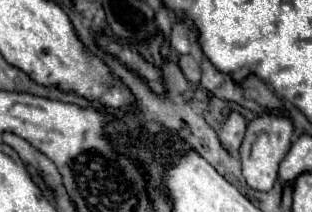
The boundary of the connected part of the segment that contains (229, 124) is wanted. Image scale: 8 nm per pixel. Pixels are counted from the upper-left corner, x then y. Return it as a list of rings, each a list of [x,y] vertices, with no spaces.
[[[233,112],[233,114],[227,118],[227,122],[223,124],[223,128],[221,128],[221,132],[219,132],[219,140],[221,140],[221,144],[223,144],[223,148],[225,148],[227,152],[239,150],[241,140],[243,140],[243,134],[245,134],[245,128],[247,128],[247,124],[245,124],[245,120],[243,120],[241,114]]]

